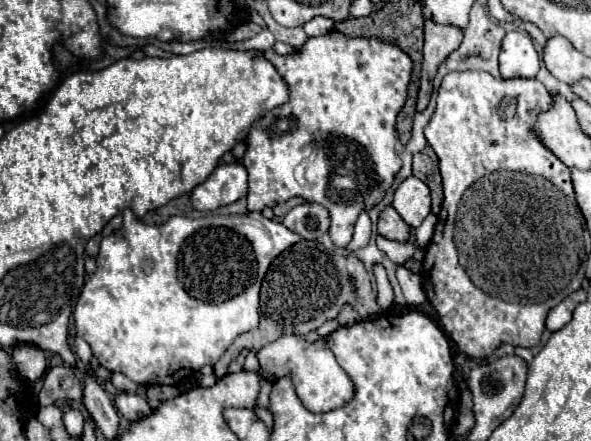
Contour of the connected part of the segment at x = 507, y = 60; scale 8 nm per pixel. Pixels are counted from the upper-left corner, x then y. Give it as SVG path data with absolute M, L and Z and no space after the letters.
M507 32L499 54L503 79L535 78L539 72L539 54L527 32Z

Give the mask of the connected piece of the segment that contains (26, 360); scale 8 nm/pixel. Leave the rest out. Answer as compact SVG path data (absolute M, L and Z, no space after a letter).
M19 344L13 348L13 360L17 360L17 370L31 384L39 380L47 368L47 360L41 348L33 344Z

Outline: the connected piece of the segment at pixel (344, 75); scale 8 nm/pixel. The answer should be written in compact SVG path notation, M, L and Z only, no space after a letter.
M341 32L309 38L297 54L279 56L273 50L265 50L261 54L285 80L289 100L253 122L243 138L243 142L249 142L243 156L243 164L249 172L247 210L261 212L265 207L273 208L275 204L287 202L293 197L317 202L331 212L329 236L333 244L345 248L351 242L359 212L375 206L385 196L401 168L401 158L395 150L395 118L407 100L413 60L393 42L381 42L377 38L349 38Z

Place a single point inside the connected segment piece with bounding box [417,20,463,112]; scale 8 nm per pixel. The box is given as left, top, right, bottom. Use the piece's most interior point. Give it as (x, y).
(440, 39)

